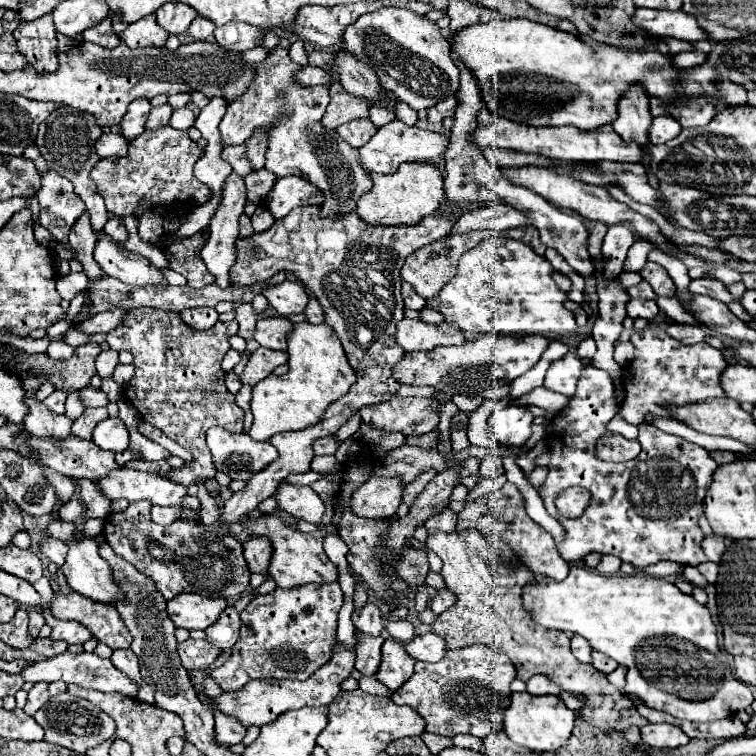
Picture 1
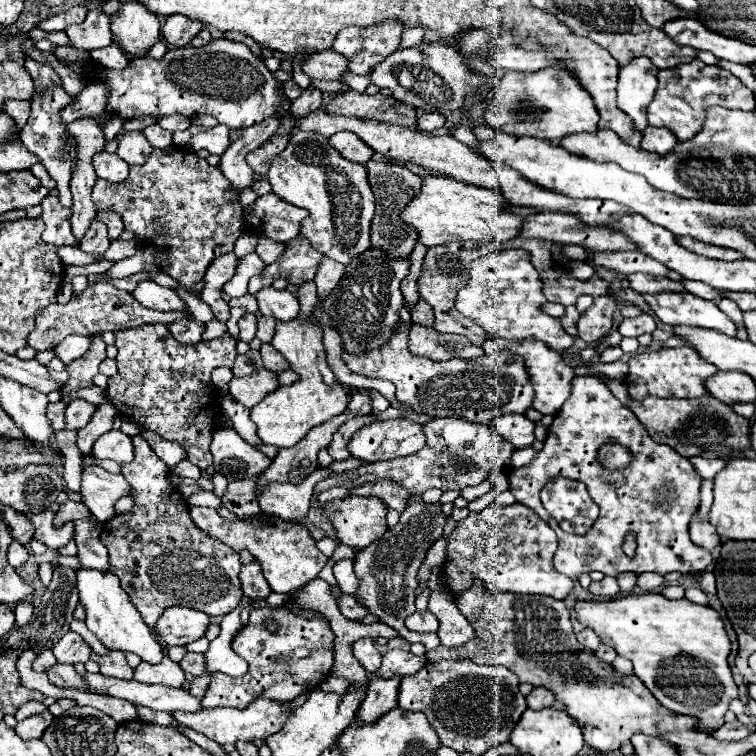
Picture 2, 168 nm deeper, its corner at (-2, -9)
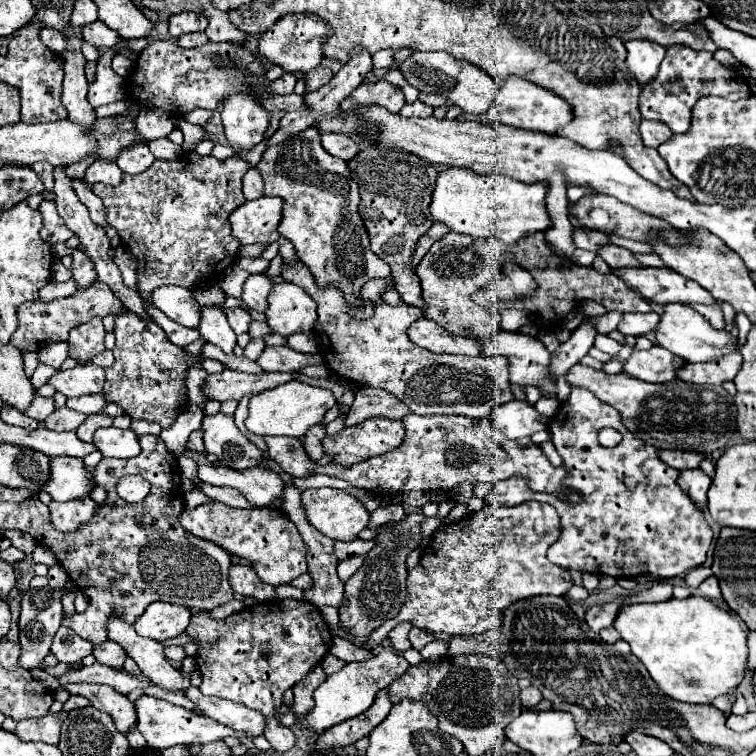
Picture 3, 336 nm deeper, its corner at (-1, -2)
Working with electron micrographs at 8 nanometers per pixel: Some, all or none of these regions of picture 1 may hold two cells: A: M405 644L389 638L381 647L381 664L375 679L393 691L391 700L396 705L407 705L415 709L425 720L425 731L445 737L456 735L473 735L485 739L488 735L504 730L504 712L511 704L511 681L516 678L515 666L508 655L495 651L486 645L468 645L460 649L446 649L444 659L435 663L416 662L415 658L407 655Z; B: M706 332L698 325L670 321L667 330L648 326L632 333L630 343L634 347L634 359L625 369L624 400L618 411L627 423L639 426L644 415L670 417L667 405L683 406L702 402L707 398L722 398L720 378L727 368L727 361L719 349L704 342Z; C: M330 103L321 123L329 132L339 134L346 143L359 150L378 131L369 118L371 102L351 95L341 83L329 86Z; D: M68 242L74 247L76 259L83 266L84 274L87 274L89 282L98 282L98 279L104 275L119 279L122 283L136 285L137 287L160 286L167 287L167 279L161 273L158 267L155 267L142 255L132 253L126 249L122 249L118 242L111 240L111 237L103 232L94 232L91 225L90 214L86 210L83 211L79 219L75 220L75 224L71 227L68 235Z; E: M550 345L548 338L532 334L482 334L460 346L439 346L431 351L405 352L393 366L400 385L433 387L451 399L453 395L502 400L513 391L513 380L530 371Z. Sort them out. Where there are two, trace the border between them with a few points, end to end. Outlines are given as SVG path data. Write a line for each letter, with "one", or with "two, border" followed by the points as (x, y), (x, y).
A: two, border (415, 661), (411, 676), (393, 692)
B: two, border (666, 331), (685, 344), (703, 342)
C: two, border (367, 118), (355, 118), (345, 122), (334, 132)
D: two, border (95, 232), (93, 257), (104, 274)
E: one

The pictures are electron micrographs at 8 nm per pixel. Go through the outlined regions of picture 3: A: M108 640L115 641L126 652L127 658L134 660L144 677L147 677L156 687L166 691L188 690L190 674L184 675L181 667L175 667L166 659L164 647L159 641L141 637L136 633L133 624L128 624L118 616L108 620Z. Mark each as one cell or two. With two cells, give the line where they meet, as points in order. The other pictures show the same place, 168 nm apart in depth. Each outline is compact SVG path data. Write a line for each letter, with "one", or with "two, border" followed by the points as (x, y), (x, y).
A: one

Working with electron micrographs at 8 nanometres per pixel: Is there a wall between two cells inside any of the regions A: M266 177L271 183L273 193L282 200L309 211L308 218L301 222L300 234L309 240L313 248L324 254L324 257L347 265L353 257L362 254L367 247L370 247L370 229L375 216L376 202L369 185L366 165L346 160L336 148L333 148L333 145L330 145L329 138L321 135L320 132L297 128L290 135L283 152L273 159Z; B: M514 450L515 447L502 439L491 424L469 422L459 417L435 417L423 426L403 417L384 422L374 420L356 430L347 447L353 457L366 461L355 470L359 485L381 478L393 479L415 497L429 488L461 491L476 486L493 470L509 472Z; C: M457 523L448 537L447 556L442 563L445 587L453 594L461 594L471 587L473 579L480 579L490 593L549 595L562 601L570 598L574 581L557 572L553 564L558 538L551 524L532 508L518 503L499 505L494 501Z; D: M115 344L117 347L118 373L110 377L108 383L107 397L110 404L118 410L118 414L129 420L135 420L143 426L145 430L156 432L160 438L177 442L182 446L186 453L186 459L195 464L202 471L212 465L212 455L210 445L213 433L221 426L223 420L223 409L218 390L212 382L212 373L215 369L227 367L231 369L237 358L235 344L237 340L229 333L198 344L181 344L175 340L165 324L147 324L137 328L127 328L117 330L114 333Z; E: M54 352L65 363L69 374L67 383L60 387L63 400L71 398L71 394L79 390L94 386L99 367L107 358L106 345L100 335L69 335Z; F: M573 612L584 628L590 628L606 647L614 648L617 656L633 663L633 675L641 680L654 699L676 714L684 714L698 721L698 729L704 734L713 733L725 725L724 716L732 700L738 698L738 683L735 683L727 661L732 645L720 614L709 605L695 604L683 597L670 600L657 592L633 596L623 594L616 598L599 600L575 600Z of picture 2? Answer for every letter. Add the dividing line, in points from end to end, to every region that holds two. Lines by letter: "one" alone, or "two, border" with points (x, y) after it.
A: one
B: two, border (423, 426), (422, 431), (425, 442), (416, 451), (408, 455), (366, 463)
C: one
D: one
E: two, border (93, 336), (87, 349), (66, 365)
F: one

